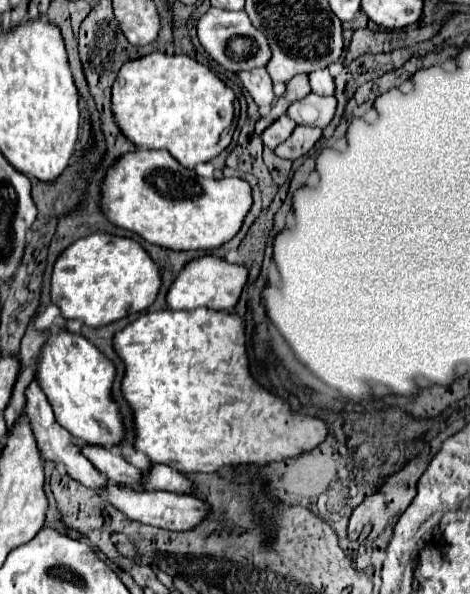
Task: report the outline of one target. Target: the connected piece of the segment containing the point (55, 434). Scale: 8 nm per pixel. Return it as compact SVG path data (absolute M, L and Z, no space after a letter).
M33 381L27 389L27 401L29 401L29 409L27 409L27 419L29 419L29 425L33 429L33 435L35 435L35 441L37 441L37 447L39 447L39 453L43 459L55 463L55 465L63 465L65 471L79 483L83 483L85 487L91 487L91 489L99 489L99 487L105 487L107 485L107 479L79 453L79 447L75 445L75 441L71 439L71 433L67 429L63 429L55 417L53 417L53 411L51 411L51 405L49 401L45 401L45 395L41 393L37 381Z

